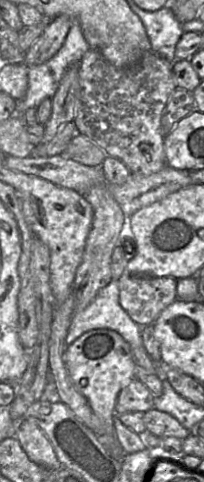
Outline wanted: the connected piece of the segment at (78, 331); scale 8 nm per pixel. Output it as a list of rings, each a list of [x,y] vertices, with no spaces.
[[[112,279],[100,290],[87,308],[74,313],[66,337],[67,346],[83,334],[96,329],[108,329],[119,333],[131,348],[143,347],[142,327],[121,307],[119,283],[116,279]]]

